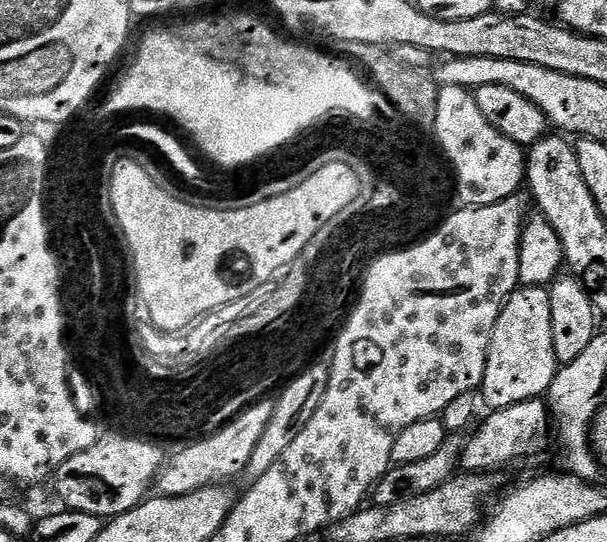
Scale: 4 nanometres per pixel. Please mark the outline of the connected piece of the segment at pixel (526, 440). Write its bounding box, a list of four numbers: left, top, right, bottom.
[460,398,552,472]

